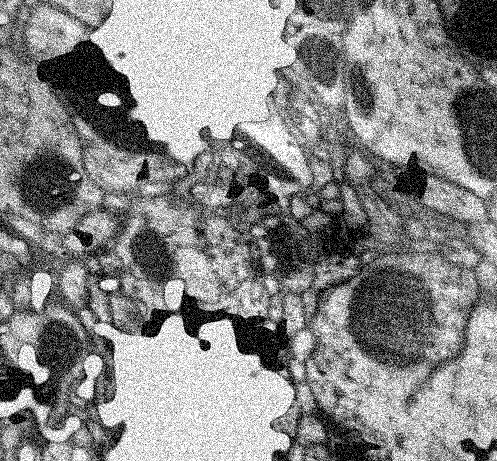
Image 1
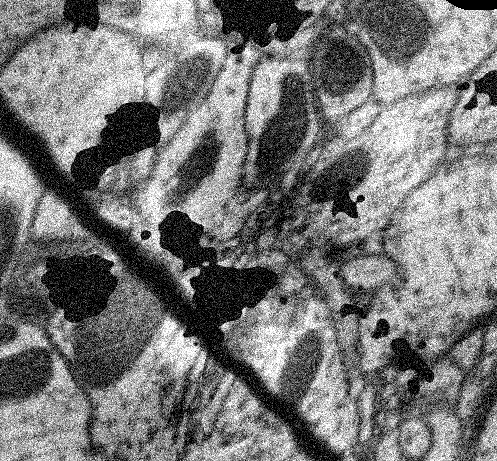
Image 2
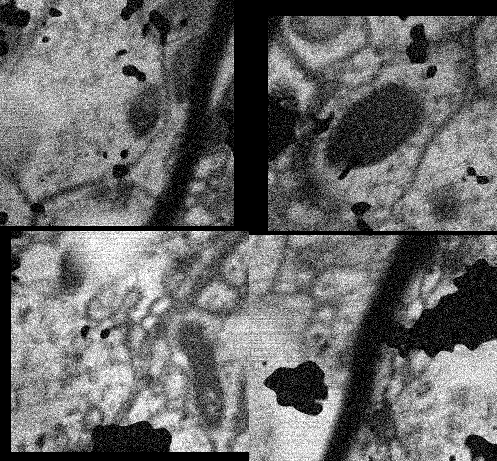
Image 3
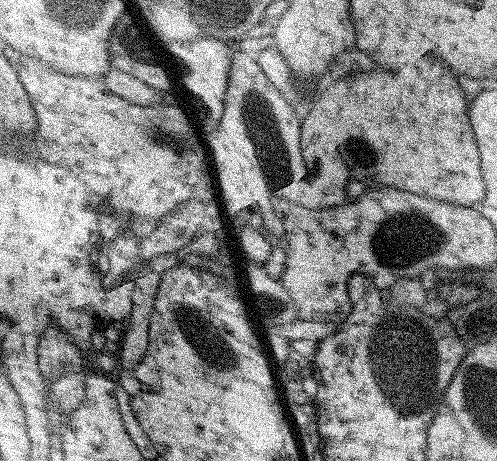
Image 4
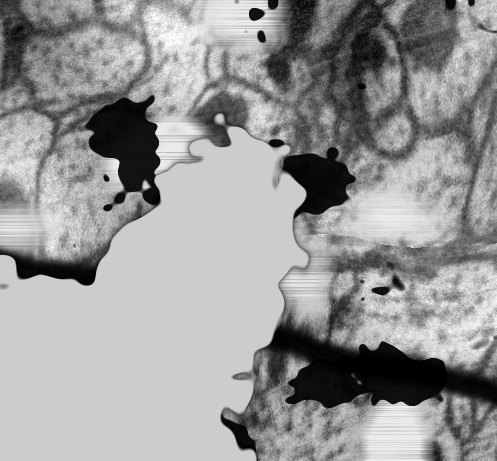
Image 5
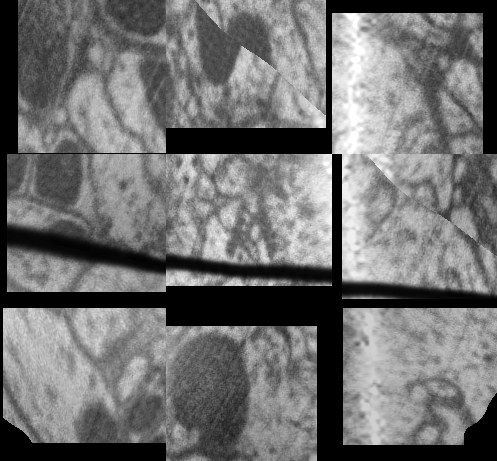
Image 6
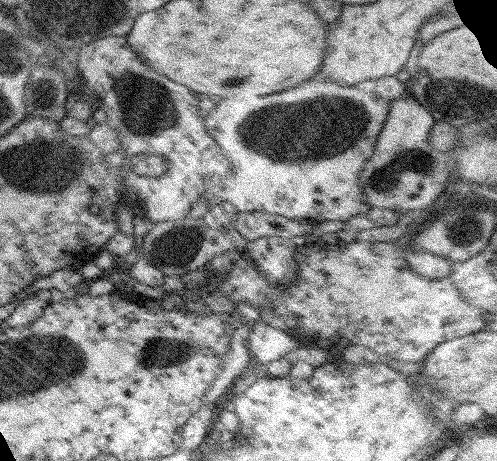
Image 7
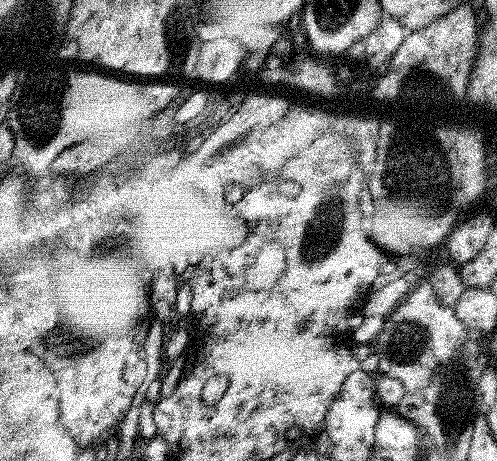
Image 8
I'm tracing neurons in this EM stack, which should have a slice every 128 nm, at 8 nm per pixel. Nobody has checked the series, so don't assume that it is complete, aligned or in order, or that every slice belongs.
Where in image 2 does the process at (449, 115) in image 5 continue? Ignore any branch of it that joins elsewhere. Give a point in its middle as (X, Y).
(428, 34)

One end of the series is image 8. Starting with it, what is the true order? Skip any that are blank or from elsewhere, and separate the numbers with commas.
8, 1, 3, 6, 2, 4, 7, 5

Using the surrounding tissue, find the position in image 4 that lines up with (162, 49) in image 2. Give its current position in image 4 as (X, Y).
(312, 46)

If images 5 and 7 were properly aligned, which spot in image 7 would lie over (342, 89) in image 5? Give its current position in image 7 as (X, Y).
(418, 224)

